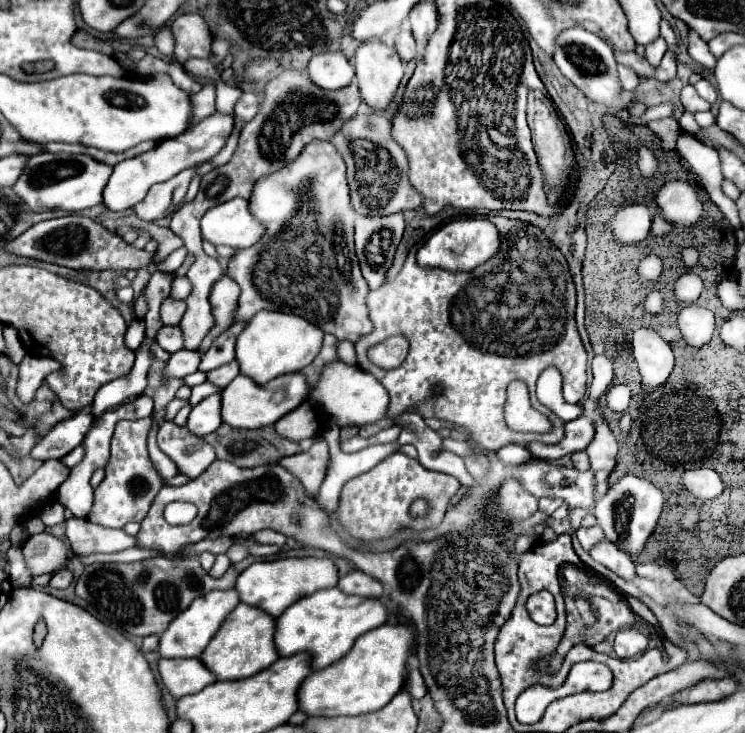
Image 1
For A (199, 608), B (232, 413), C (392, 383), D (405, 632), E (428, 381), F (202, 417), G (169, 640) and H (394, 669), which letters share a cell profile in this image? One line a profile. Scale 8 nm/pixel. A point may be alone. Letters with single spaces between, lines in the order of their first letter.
A G
B
C E
D H
F

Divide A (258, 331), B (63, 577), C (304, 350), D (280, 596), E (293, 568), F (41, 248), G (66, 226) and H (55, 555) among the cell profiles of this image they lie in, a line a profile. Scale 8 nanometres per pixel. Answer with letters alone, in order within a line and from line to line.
A C
B
D E
F G
H

